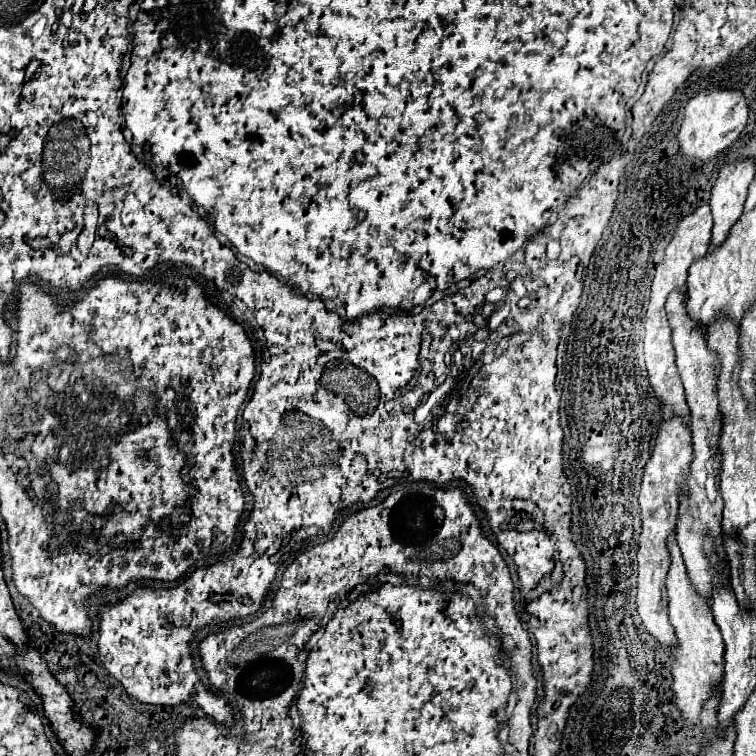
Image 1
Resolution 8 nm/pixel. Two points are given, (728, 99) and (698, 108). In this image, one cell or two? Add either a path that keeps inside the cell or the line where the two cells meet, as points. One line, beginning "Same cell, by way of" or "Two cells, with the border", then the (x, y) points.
Same cell, by way of (713, 99)

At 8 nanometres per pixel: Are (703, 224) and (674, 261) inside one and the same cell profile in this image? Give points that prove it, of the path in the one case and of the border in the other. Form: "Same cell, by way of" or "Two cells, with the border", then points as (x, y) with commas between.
Same cell, by way of (677, 256)

